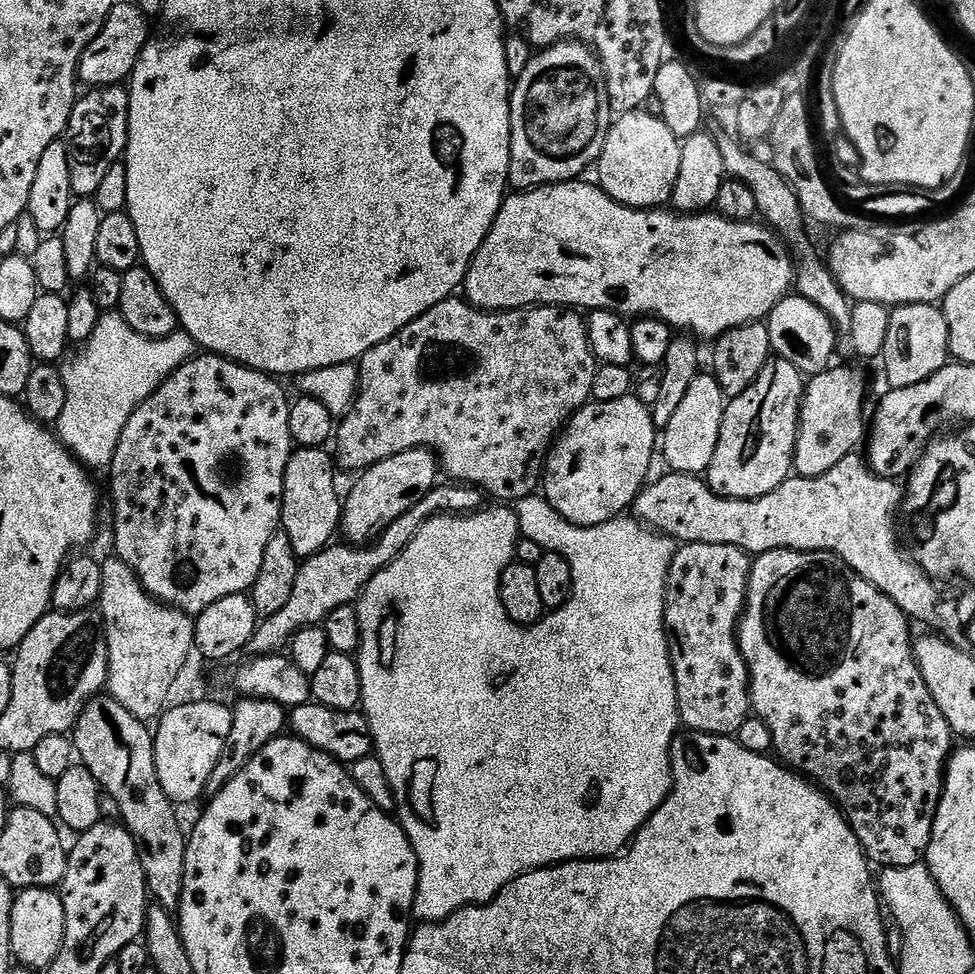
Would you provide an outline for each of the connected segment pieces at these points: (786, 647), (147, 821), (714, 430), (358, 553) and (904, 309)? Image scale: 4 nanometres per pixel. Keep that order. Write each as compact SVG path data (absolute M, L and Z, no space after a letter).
M783 548L759 553L753 559L748 579L748 602L738 629L740 649L750 673L752 712L769 727L775 755L832 797L833 804L843 812L864 848L864 855L873 865L880 864L881 869L914 866L927 857L938 802L944 792L944 770L954 751L953 730L946 718L942 718L938 702L930 698L930 690L926 690L926 682L916 665L916 655L912 653L914 632L908 629L908 624L910 617L889 596L882 594L882 590L846 566L841 556L835 556L833 552L793 552L790 548Z
M109 694L93 698L82 710L70 739L79 763L94 774L101 789L116 803L119 819L138 846L148 895L159 907L175 913L182 898L186 866L186 828L176 817L177 805L162 790L154 762L154 736L149 725L139 720Z
M697 374L683 395L678 410L674 410L674 418L670 418L670 422L662 430L662 452L664 448L664 460L671 471L707 473L714 458L714 450L718 446L725 407L726 397L722 386L718 386L716 377L711 374Z
M440 482L430 490L430 494L426 494L426 498L422 498L422 502L410 506L406 514L390 522L390 526L386 526L386 530L372 543L357 546L347 542L333 542L318 554L307 557L300 565L294 591L290 593L286 606L278 610L278 614L270 614L257 623L256 633L247 651L252 652L253 657L283 653L291 645L298 630L323 625L324 620L330 618L334 610L338 610L338 606L355 605L366 590L370 578L374 578L378 570L390 566L390 562L394 562L394 558L398 558L402 550L414 542L418 530L422 530L426 521L436 516L470 516L473 512L481 511L485 504L485 493L471 484Z
M902 304L893 307L882 357L887 387L905 388L926 382L950 362L949 346L950 326L946 326L943 307L935 304Z

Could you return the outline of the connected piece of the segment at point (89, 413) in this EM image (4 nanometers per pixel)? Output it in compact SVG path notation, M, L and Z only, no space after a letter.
M108 310L101 315L98 326L94 326L94 334L90 334L90 338L79 349L80 352L68 365L63 365L62 371L64 373L64 385L66 386L66 406L62 409L62 414L56 420L54 431L61 444L89 470L95 468L104 468L104 470L111 469L112 459L118 450L118 442L122 438L122 430L126 430L126 422L130 422L130 414L134 414L134 410L138 410L138 406L142 402L146 402L146 398L150 398L150 394L154 394L154 390L158 390L158 386L162 386L162 382L166 382L166 378L170 378L172 372L177 372L184 363L192 359L194 353L197 351L198 345L189 338L187 332L178 330L174 334L170 334L161 340L155 340L149 336L138 334L138 330L134 330L130 326L130 322L122 319L119 311Z

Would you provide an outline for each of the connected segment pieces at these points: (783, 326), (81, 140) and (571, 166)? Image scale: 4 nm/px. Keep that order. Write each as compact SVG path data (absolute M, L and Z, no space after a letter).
M789 294L774 306L774 310L766 317L773 353L786 362L794 362L798 370L805 374L827 372L833 363L832 355L837 355L836 331L826 314L814 306L814 302L806 302L806 298Z
M127 87L93 88L77 99L68 123L66 143L70 162L70 186L76 198L95 197L102 177L110 166L121 163L128 147L128 111L130 98Z
M562 40L552 47L537 51L522 71L520 77L514 80L510 88L512 98L512 141L510 142L510 170L508 171L508 182L513 189L527 190L530 188L541 188L543 184L561 184L567 180L575 180L585 175L584 171L588 167L595 165L599 161L602 150L606 146L606 134L614 123L614 113L610 106L610 98L606 90L606 78L604 68L600 64L599 58L587 44L580 43L579 40Z

